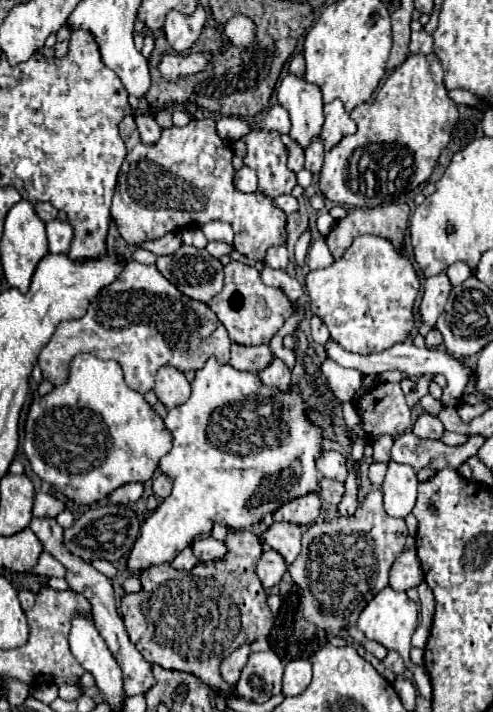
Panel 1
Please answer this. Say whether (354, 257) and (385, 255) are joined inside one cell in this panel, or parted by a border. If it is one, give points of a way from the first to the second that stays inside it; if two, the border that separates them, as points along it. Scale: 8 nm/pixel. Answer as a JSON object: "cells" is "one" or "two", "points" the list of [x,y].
{"cells":"one","points":[[384,249]]}

